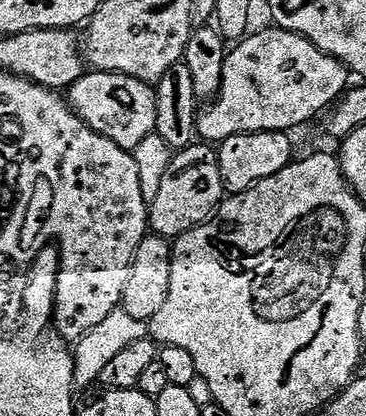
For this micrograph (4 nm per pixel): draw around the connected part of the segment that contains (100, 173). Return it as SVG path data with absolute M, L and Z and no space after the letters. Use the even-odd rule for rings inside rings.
M26 78L26 87L24 87L24 85L18 85L18 93L20 93L20 97L36 97L36 111L32 111L32 117L36 117L38 128L45 134L51 135L47 152L41 156L41 158L43 159L42 163L46 169L46 175L49 176L50 182L53 184L48 199L48 204L50 203L50 219L47 218L45 220L45 225L48 230L51 231L51 240L56 244L60 256L58 284L54 290L55 308L53 318L55 326L62 338L68 343L77 343L85 336L86 331L89 330L90 327L96 326L98 323L104 321L104 319L112 314L115 308L123 302L126 286L130 280L130 266L134 264L134 254L140 245L140 241L146 238L148 234L148 196L140 185L140 169L136 169L136 161L134 160L133 154L125 151L116 141L112 141L106 135L101 135L98 131L93 131L93 129L75 113L69 102L67 102L63 96L62 99L58 96L61 94L59 94L57 90L43 87L42 84L34 82L33 79ZM24 89L32 89L32 95L28 95L28 93L24 95Z

